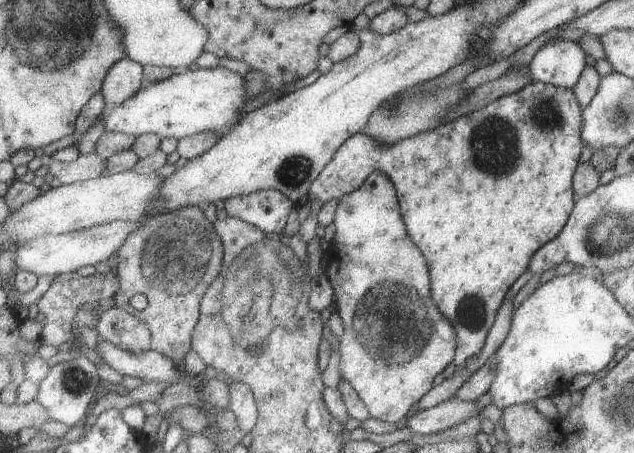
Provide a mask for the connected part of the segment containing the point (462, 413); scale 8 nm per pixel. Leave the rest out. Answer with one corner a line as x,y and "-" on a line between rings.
456,397
410,416
408,420
404,420
406,425
403,428
409,428
412,434
442,432
454,424
475,418
482,409
476,401
465,401

